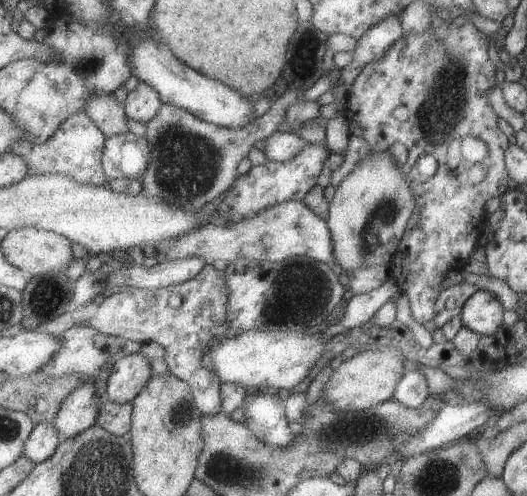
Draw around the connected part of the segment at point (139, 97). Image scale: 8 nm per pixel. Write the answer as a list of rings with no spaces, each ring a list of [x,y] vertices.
[[[140,81],[139,86],[129,93],[125,104],[129,117],[146,125],[161,114],[166,103],[150,83]]]

